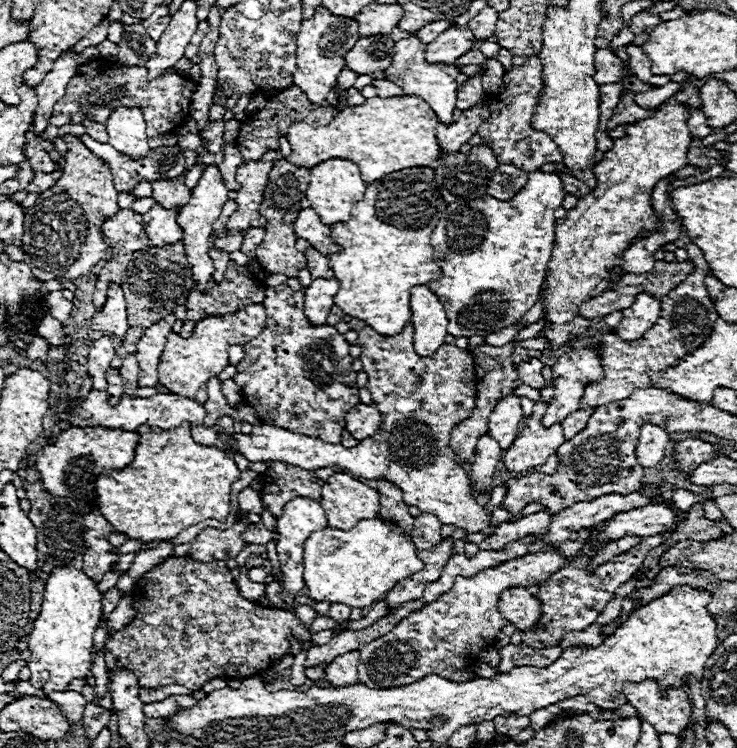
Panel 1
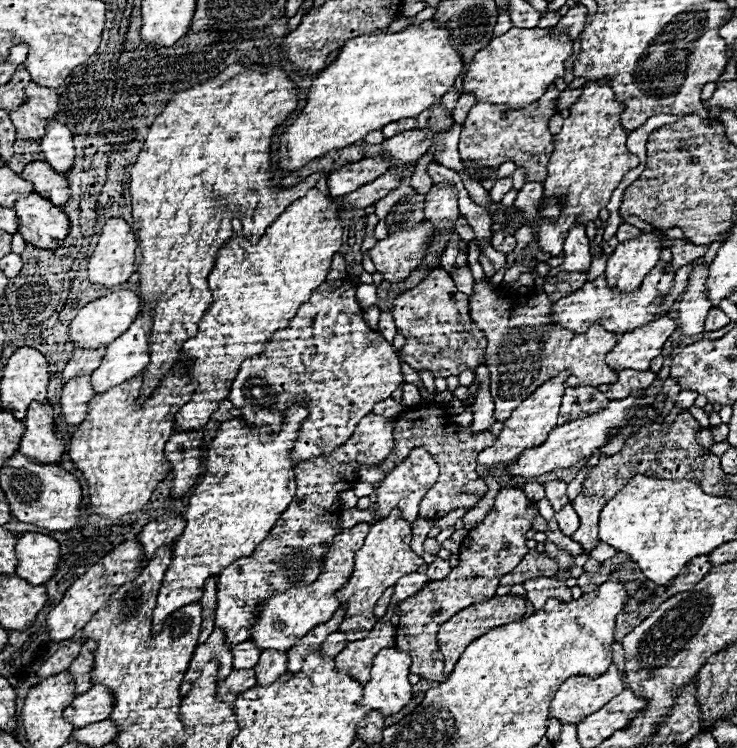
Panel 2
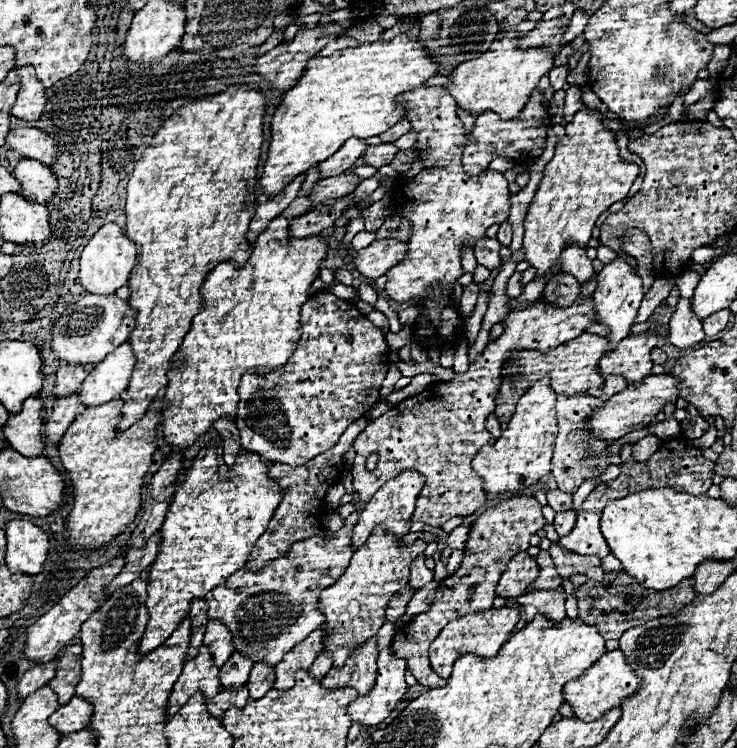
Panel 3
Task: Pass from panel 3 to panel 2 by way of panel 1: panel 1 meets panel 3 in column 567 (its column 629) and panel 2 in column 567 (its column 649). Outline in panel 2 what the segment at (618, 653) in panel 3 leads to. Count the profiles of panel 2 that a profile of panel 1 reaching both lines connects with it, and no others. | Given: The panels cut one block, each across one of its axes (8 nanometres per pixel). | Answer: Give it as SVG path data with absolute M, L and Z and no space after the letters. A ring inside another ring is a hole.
M612 664L598 678L572 676L552 700L552 716L562 724L578 724L624 690L624 674Z

